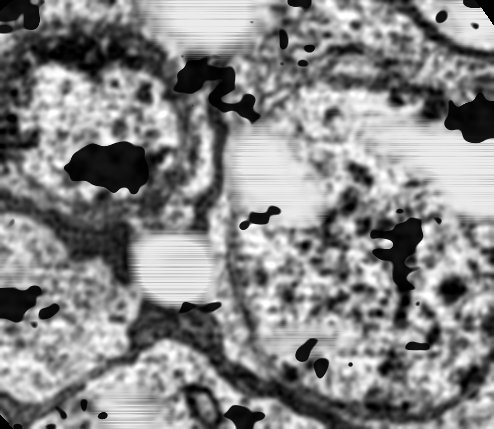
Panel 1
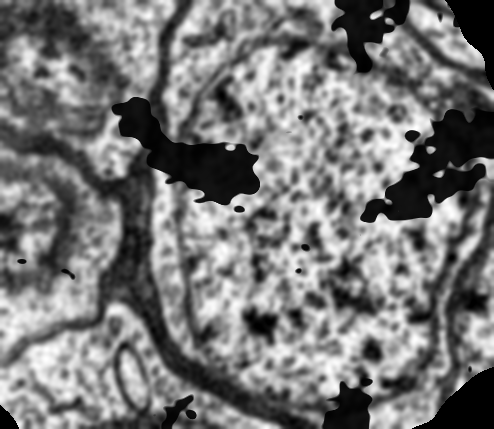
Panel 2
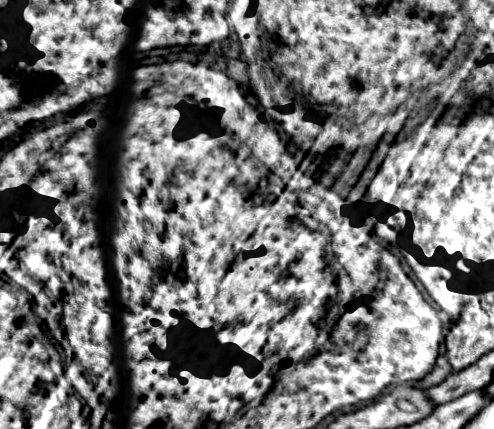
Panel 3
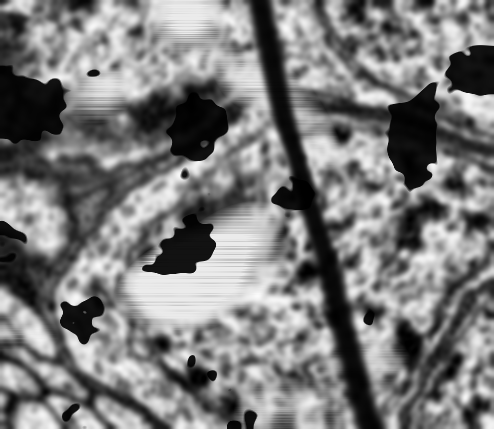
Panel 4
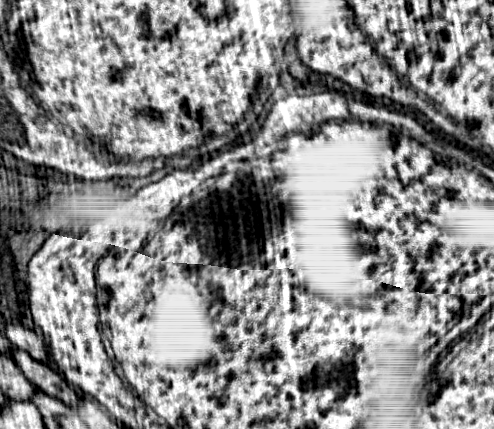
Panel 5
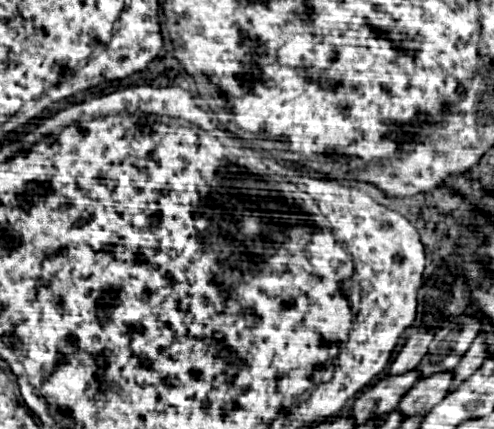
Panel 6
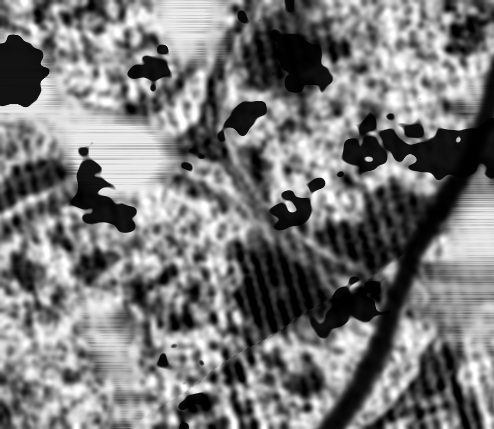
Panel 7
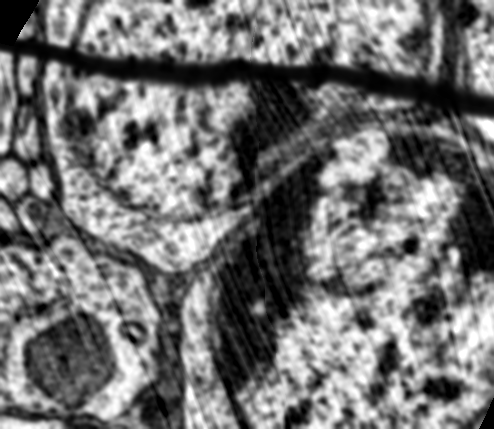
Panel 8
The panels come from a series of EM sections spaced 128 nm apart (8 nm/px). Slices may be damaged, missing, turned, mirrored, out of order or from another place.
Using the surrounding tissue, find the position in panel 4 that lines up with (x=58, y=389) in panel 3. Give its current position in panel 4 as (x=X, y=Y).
(x=430, y=392)

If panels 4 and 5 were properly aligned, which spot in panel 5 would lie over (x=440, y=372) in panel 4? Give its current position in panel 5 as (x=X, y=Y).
(x=425, y=390)

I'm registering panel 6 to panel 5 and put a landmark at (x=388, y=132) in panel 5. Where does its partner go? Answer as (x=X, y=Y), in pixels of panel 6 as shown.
(x=89, y=121)

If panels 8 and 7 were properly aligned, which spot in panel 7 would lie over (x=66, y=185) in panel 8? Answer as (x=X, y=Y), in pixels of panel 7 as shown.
(x=362, y=423)

